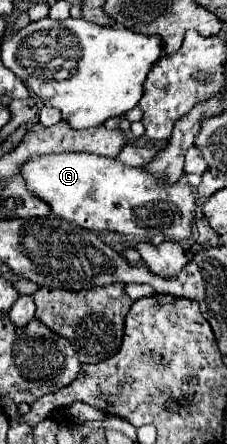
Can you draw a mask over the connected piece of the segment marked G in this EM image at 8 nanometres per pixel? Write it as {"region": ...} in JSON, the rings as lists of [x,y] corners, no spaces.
{"region":[[[87,152],[33,156],[21,172],[29,190],[49,202],[55,216],[77,222],[81,228],[131,234],[147,242],[157,234],[163,234],[165,240],[173,242],[191,238],[197,200],[193,188],[183,180],[169,184],[163,178],[151,176],[145,168],[125,166],[123,162],[117,162],[117,158]]]}

